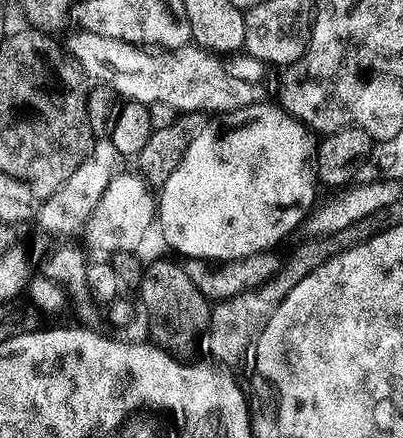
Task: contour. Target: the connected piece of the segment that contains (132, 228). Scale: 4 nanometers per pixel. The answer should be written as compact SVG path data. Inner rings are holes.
M120 171L112 179L108 191L100 199L96 211L90 216L88 234L90 245L99 249L99 254L113 255L120 251L138 253L146 236L156 229L156 193L141 172Z

